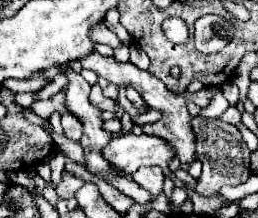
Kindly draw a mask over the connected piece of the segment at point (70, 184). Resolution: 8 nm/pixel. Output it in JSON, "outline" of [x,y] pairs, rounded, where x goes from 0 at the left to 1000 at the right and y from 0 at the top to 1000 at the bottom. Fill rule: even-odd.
{"outline":[[[244,798],[244,817],[236,817],[236,835],[213,853],[213,872],[221,872],[221,890],[229,890],[229,908],[283,908],[291,899],[291,881],[306,872],[322,853],[322,826],[306,826],[306,817],[291,817],[283,798]]]}

